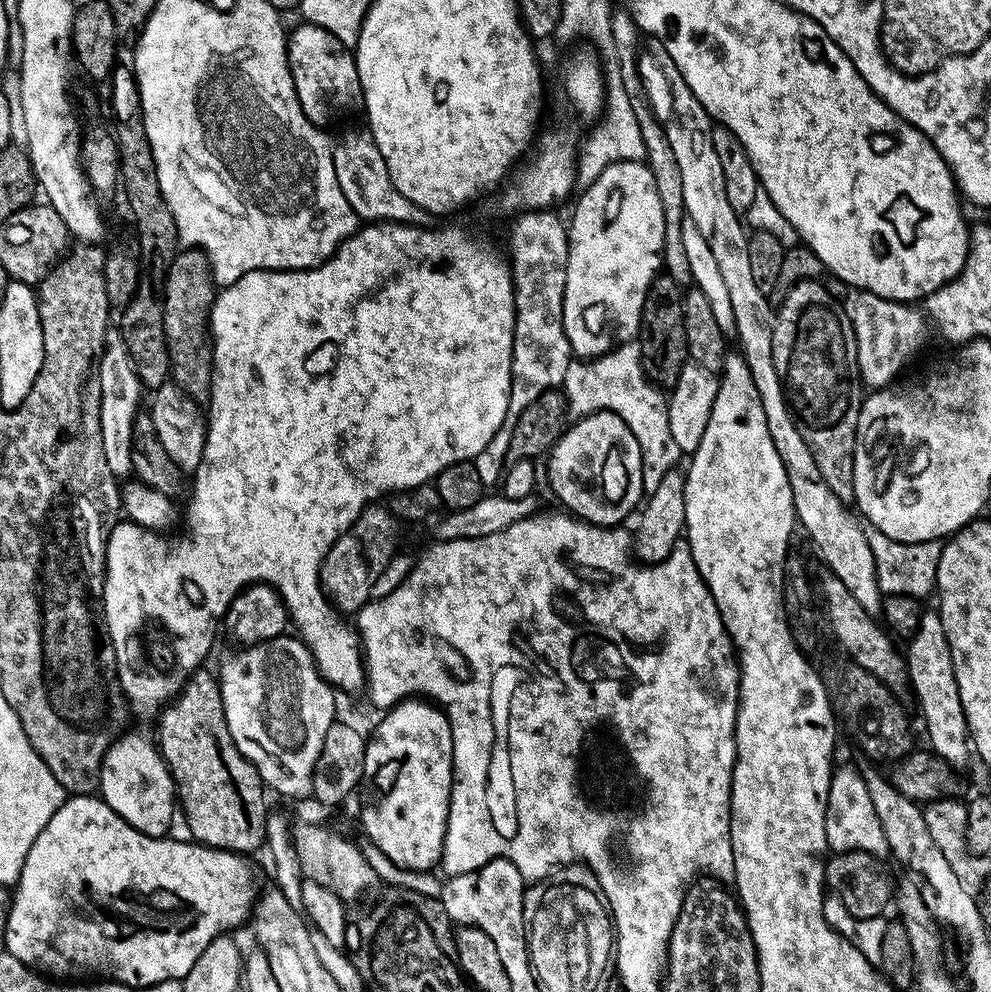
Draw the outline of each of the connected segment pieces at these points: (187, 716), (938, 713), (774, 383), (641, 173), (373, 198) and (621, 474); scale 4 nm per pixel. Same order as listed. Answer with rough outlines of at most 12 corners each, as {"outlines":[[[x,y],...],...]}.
{"outlines":[[[197,670],[159,713],[191,839],[266,844],[266,785]],[[939,611],[907,641],[927,747],[967,765],[970,733]],[[657,39],[687,219],[713,251],[797,523],[871,617],[867,531],[822,480],[773,358],[774,309],[730,206],[714,121]],[[644,160],[579,193],[562,322],[576,358],[640,331],[666,222]],[[367,130],[332,149],[346,202],[364,222],[423,225]],[[613,412],[547,453],[571,515],[623,525],[645,495],[640,443]]]}

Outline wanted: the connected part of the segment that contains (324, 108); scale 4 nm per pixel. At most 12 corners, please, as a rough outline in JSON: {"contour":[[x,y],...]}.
{"contour":[[317,24],[287,37],[298,102],[313,124],[361,103],[353,49]]}

